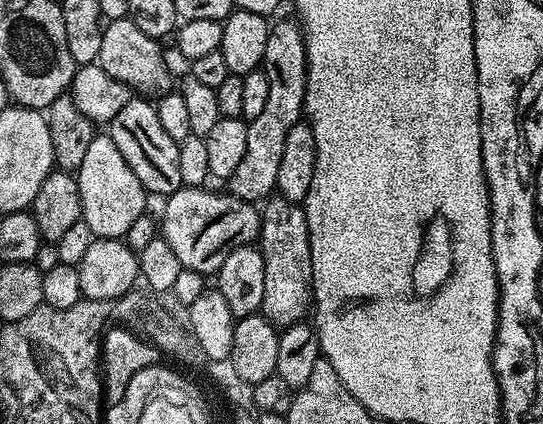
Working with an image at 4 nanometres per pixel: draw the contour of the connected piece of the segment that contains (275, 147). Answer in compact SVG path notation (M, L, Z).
M278 19L267 34L267 50L263 70L267 74L267 102L263 111L247 123L247 154L243 154L235 174L227 181L228 191L241 200L257 202L266 199L275 189L279 164L286 149L287 134L303 120L307 90L307 50L305 33L298 21Z

